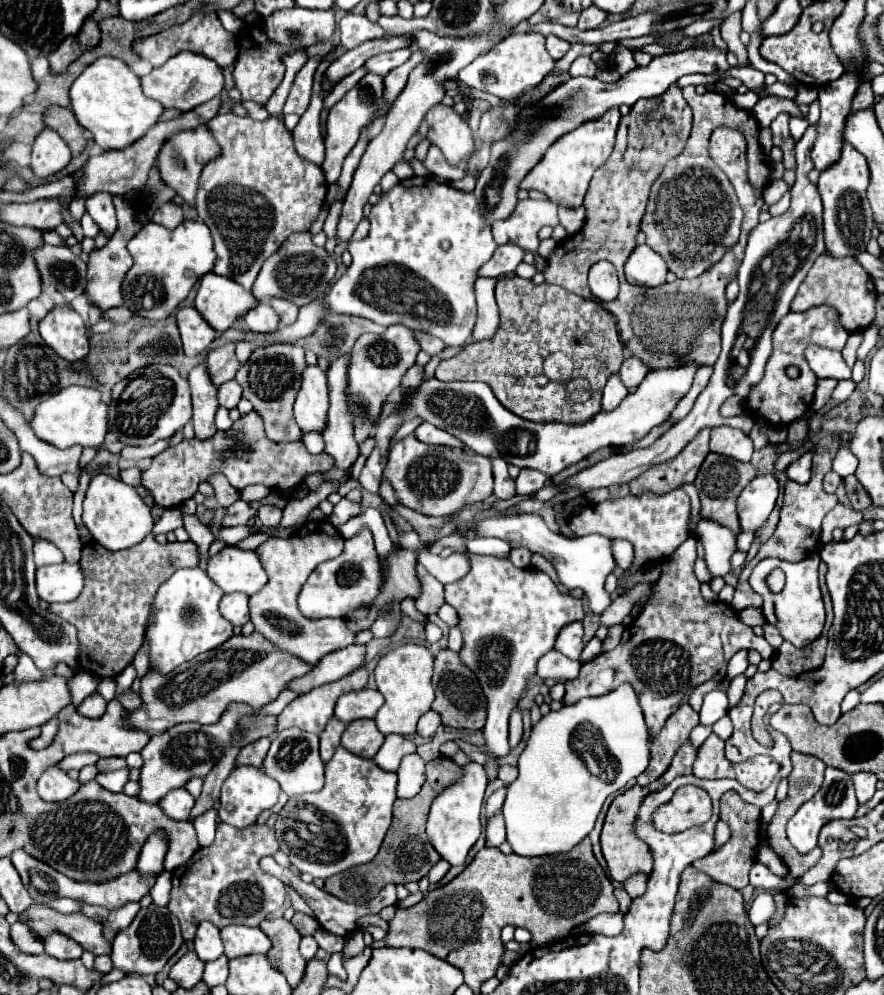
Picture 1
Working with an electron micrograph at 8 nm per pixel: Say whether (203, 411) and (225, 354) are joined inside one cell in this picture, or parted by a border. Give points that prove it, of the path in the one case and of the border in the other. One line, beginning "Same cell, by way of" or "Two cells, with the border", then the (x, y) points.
Two cells, with the border (203, 360), (206, 362), (208, 373), (212, 378), (212, 383), (214, 383), (215, 388), (217, 388)

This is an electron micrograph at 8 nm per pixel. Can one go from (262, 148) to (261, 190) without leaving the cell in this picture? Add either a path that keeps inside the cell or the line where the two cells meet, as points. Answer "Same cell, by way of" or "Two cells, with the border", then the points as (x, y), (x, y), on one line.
Same cell, by way of (262, 169)

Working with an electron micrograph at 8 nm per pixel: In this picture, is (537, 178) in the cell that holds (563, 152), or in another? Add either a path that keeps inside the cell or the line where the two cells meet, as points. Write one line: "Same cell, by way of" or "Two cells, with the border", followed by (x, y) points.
Same cell, by way of (555, 171)

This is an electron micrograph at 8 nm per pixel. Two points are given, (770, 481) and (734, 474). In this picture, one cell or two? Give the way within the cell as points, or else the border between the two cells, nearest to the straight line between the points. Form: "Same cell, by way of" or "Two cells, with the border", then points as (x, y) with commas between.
Two cells, with the border (741, 532), (737, 514), (737, 500), (744, 487), (749, 485), (757, 475)

